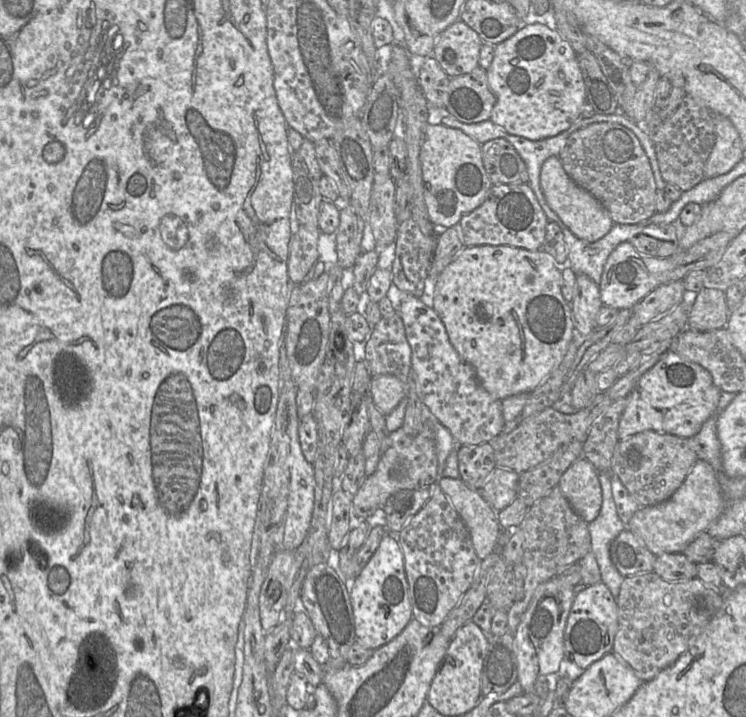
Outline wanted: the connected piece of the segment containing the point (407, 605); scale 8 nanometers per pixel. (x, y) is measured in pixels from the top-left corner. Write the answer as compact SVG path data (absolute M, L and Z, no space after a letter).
M387 534L382 538L377 550L355 580L350 583L350 601L354 616L357 640L365 647L376 650L397 637L412 619L412 605L409 585L405 573L404 555L397 540L397 534Z

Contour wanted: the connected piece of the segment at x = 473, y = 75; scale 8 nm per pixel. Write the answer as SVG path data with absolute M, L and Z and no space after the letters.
M480 66L467 74L449 79L448 92L446 93L446 105L448 113L463 123L478 123L490 119L495 96L491 91L486 70Z

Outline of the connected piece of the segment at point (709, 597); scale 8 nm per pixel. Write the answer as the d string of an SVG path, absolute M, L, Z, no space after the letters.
M648 572L625 577L616 598L618 630L612 652L643 682L655 678L686 652L692 640L714 618L726 593L699 578L668 582Z

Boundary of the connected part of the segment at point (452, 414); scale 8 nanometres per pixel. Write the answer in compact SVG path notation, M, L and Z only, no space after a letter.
M412 295L402 296L396 313L403 321L411 348L411 378L421 402L448 429L457 445L493 443L505 424L502 401L482 387L474 368L459 356L438 314Z

